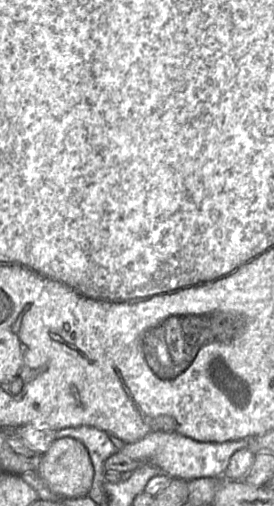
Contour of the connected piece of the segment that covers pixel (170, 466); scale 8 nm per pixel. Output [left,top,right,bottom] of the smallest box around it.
[118,432,248,481]

